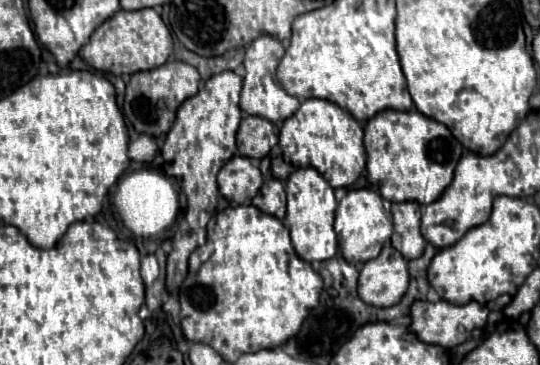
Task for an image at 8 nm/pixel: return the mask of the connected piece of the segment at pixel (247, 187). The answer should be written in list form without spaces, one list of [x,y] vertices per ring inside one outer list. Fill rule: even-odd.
[[[244,156],[230,158],[230,162],[226,162],[218,174],[220,194],[226,200],[234,200],[238,204],[252,200],[262,184],[264,184],[264,176],[260,168],[256,168],[250,162],[250,158]]]

